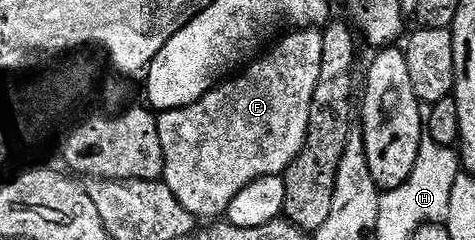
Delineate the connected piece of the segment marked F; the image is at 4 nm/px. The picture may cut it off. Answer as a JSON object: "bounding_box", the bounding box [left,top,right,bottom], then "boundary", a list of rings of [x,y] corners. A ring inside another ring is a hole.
{"bounding_box":[157,27,324,221],"boundary":[[[313,27],[291,30],[245,69],[200,97],[200,101],[163,111],[157,116],[160,145],[164,149],[162,179],[168,189],[176,193],[176,201],[180,201],[180,205],[184,205],[195,220],[214,221],[225,216],[228,205],[232,205],[232,197],[236,197],[244,185],[260,177],[282,175],[290,168],[290,163],[306,144],[306,135],[310,131],[312,97],[320,81],[323,57],[324,37],[321,30]]]}

